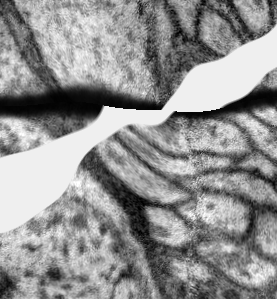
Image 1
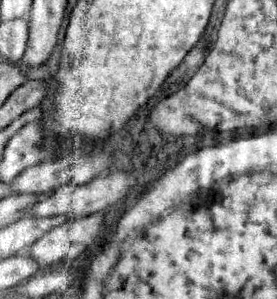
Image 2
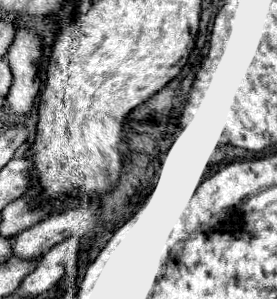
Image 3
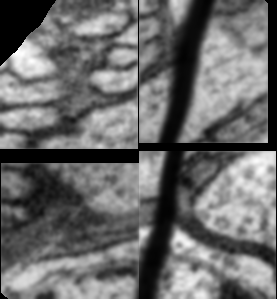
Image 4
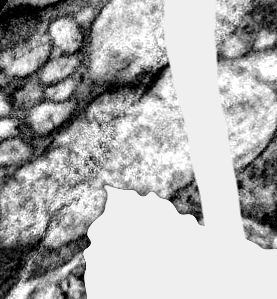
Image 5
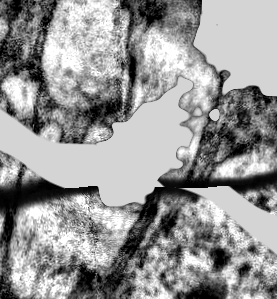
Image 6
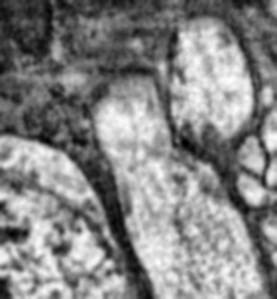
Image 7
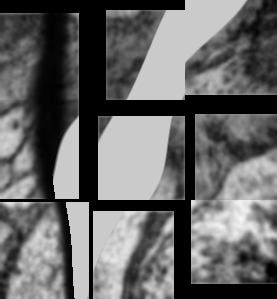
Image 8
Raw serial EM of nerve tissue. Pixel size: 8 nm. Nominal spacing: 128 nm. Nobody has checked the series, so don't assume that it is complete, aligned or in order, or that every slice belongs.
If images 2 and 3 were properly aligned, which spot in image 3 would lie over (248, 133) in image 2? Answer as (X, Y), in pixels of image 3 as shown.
(275, 149)

